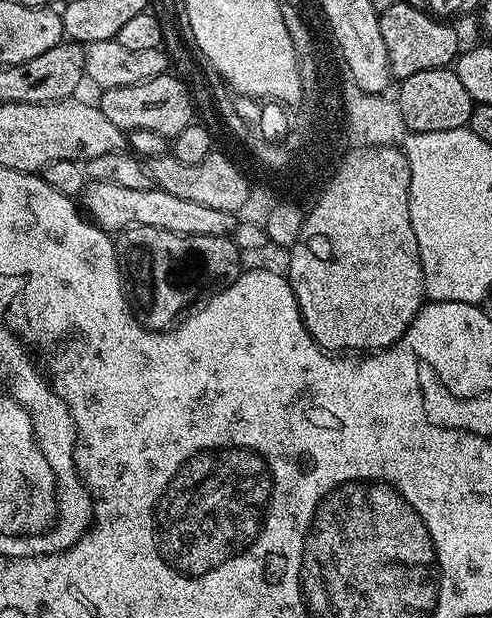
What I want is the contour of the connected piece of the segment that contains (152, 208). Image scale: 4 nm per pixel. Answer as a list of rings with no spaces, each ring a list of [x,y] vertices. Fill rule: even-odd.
[[[89,181],[79,201],[93,224],[110,235],[126,229],[129,225],[146,225],[183,235],[215,235],[216,237],[232,234],[235,228],[234,214],[215,211],[215,207],[203,207],[203,203],[191,203],[191,199],[179,199],[176,195],[167,195],[167,191],[156,187],[135,191],[128,187],[119,187],[119,183]]]

